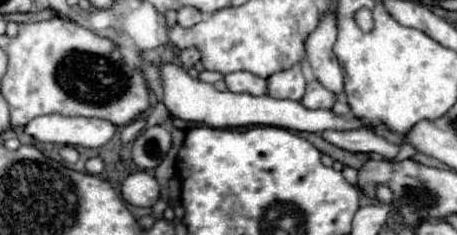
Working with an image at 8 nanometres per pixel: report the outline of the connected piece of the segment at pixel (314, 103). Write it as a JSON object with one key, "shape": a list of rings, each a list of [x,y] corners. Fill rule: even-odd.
{"shape":[[[309,81],[307,83],[307,91],[305,91],[305,97],[303,97],[303,105],[307,109],[331,109],[335,105],[339,97],[335,93],[331,93],[329,89],[325,89],[321,83],[317,81]]]}

